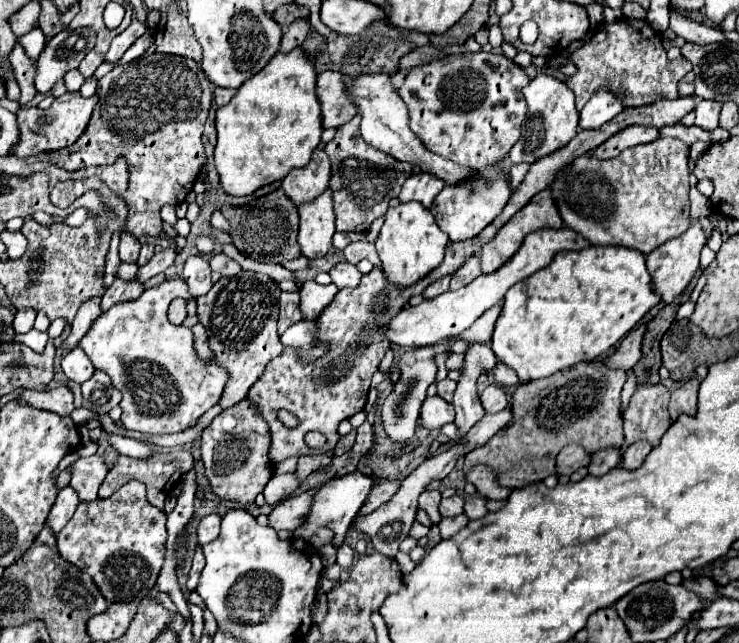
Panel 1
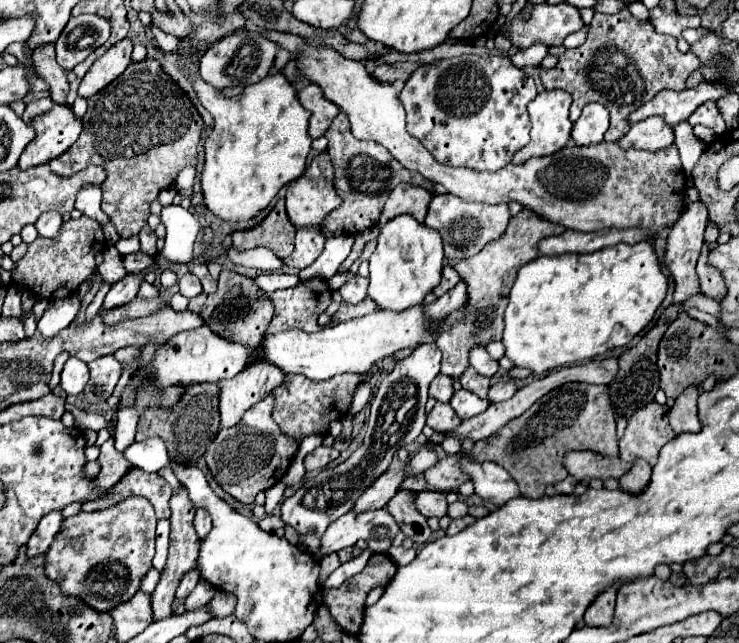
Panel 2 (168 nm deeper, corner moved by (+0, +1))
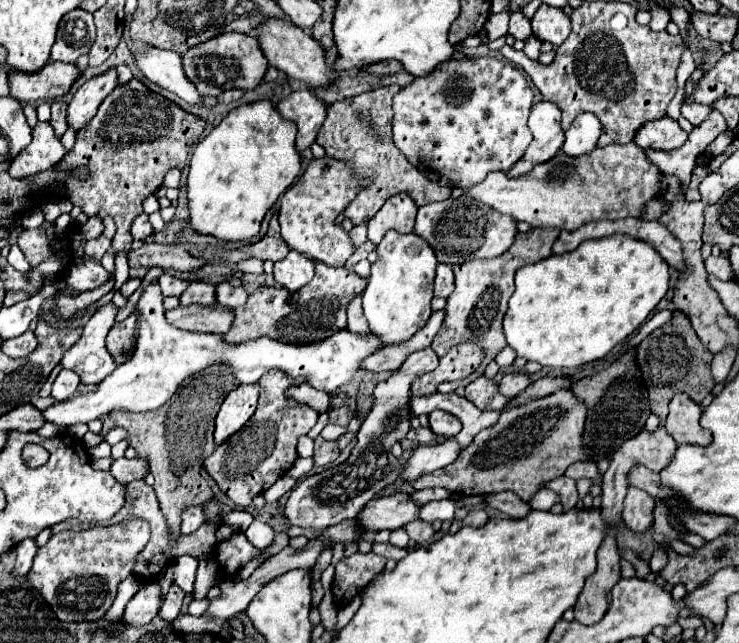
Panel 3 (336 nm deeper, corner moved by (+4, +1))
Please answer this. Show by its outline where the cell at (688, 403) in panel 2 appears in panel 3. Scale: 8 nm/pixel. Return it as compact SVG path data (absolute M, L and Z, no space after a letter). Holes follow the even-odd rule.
M679 392L669 402L669 416L665 420L665 428L677 444L707 446L711 442L711 434L705 428L701 428L699 416L701 406L695 404L687 394Z

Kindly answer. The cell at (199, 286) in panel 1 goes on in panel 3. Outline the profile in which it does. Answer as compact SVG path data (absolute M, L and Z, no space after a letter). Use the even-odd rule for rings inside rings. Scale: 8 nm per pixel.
M163 274L159 278L159 286L163 290L163 296L181 296L181 292L187 290L187 284L191 284L189 280L179 280L171 274Z

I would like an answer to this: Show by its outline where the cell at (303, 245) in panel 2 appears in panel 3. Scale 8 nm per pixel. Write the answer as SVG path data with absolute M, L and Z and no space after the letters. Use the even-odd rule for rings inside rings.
M291 250L285 260L273 262L275 280L289 290L305 286L313 278L313 274L315 274L315 262L295 250Z

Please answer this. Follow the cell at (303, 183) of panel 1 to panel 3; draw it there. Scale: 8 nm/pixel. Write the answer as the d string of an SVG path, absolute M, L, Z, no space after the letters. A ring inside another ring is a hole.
M329 156L313 158L297 182L281 196L279 224L281 236L289 248L295 248L329 266L343 266L353 254L353 242L341 226L335 226L335 218L357 196L359 188L363 188L363 182L355 180L351 168L347 168L341 160L333 160Z

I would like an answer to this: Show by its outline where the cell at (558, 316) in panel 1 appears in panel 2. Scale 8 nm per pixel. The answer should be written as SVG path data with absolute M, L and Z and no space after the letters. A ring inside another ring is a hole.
M639 242L639 244L617 244L617 246L611 246L611 248L601 248L593 254L561 254L561 256L539 256L537 260L525 264L519 268L517 272L517 278L515 278L515 284L511 288L511 296L509 296L509 306L505 310L505 332L503 332L503 344L507 348L505 356L511 358L515 362L515 366L521 366L521 368L529 368L533 370L535 374L543 374L547 370L553 370L553 368L559 368L559 366L567 366L567 364L573 364L573 362L583 362L587 358L595 358L611 348L621 348L625 344L629 344L655 316L657 308L661 306L663 298L667 294L667 276L661 272L661 264L659 264L659 258L653 250L653 246L649 242Z

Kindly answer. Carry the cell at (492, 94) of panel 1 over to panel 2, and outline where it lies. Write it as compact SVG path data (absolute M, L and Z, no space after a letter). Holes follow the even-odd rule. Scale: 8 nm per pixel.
M459 56L451 60L439 60L433 64L419 66L411 78L405 82L405 88L399 94L399 100L407 112L407 132L417 138L437 162L447 166L461 166L471 170L489 170L495 172L507 166L517 150L529 144L529 114L527 104L535 100L537 88L531 76L521 68L513 66L509 58L503 56Z

